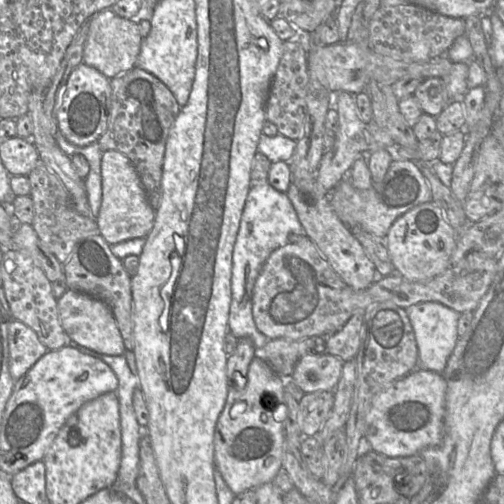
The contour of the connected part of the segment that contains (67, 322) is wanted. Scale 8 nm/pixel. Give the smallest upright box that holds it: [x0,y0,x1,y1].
[57,289,126,356]

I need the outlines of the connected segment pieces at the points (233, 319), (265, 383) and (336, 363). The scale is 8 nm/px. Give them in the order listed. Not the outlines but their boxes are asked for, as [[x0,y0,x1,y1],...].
[[228,182,305,349],[214,357,286,495],[291,354,343,393]]

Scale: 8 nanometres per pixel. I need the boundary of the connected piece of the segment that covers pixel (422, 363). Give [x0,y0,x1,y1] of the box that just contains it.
[405,301,460,374]

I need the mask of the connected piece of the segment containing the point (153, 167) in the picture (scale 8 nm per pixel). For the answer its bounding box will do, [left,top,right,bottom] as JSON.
[97,67,179,210]

